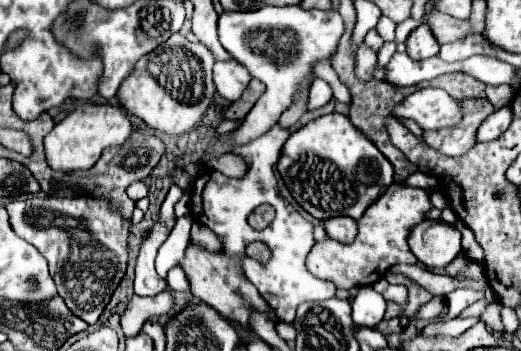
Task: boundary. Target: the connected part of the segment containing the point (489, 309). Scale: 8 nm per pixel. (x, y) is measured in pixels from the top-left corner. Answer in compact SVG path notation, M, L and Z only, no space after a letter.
M490 304L486 306L486 310L478 316L482 322L486 322L486 326L490 326L496 332L504 332L504 326L500 322L500 304Z

